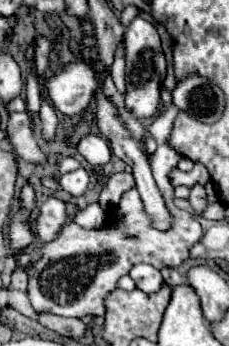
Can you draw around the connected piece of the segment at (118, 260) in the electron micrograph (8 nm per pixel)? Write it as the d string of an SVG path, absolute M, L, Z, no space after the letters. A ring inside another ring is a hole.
M170 105L164 115L156 117L148 127L156 139L158 149L149 163L154 180L162 191L166 205L172 213L172 227L168 231L156 231L150 227L150 219L142 209L136 187L122 193L118 207L110 213L110 225L100 229L84 229L76 223L68 223L60 229L58 237L40 249L40 259L26 269L28 273L28 297L36 311L52 311L66 317L104 317L104 295L118 287L118 279L128 275L136 263L152 263L156 269L180 267L190 257L190 249L202 237L202 227L194 215L174 205L174 185L170 173L176 169L182 155L170 147L168 139L178 109Z

